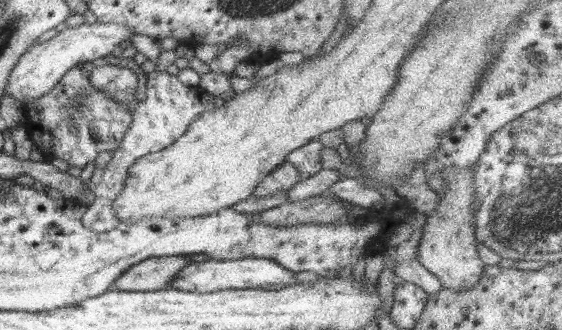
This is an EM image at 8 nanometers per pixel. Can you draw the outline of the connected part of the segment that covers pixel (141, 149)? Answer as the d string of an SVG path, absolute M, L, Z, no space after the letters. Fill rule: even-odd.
M157 71L148 73L147 96L136 105L132 112L130 127L122 139L118 149L113 151L112 159L106 167L94 169L90 178L89 189L94 193L95 199L87 206L81 215L81 222L88 229L96 233L108 232L120 224L119 218L114 215L112 202L122 191L127 178L129 167L140 157L150 153L162 151L182 137L190 124L202 113L217 108L214 105L214 96L197 86L186 86L180 82L178 76L168 72Z

